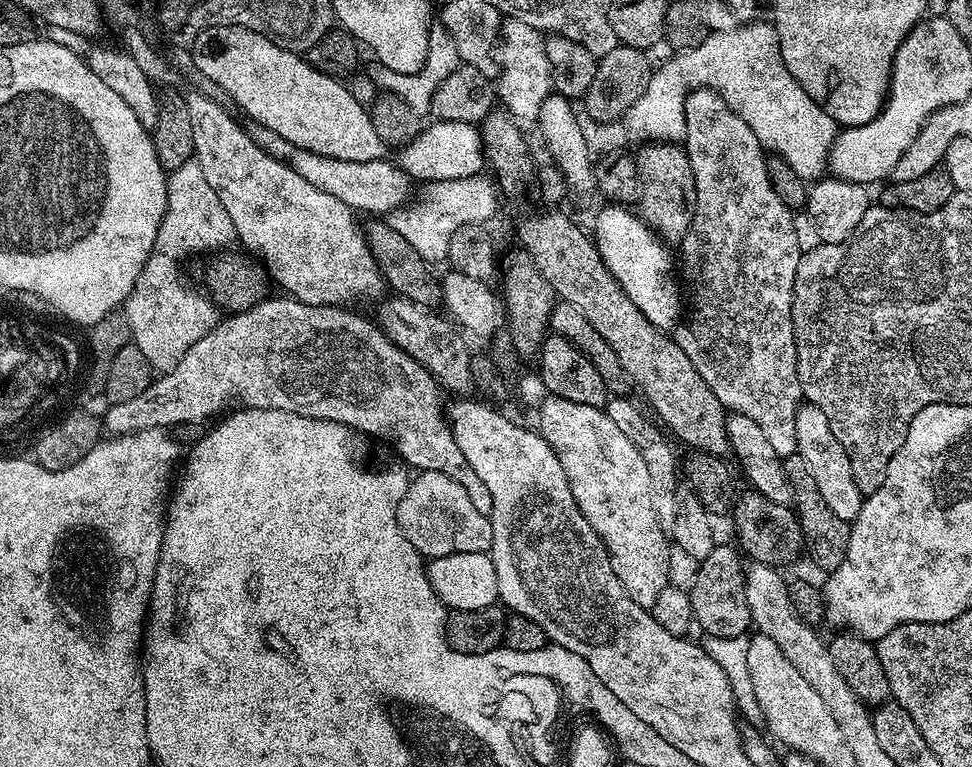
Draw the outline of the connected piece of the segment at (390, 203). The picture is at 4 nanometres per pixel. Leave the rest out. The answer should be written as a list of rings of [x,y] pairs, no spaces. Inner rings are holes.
[[[252,124],[250,131],[253,142],[262,150],[266,150],[266,154],[283,160],[295,172],[302,174],[302,178],[306,178],[310,186],[318,186],[318,190],[338,198],[338,202],[346,202],[346,206],[357,214],[363,214],[363,212],[391,214],[409,203],[413,195],[411,194],[414,187],[413,181],[400,169],[399,163],[392,161],[391,164],[391,159],[346,162],[345,159],[326,158],[322,154],[314,154],[314,150],[299,148],[288,142],[286,138],[282,138],[282,134],[274,134],[274,130],[261,124]]]

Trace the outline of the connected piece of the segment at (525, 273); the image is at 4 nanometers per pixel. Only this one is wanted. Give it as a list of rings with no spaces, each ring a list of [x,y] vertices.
[[[515,250],[508,256],[508,265],[503,265],[502,280],[504,276],[504,292],[502,288],[502,300],[506,305],[506,328],[512,338],[512,344],[516,348],[517,356],[521,358],[539,357],[540,348],[544,344],[544,337],[549,335],[550,325],[552,322],[552,311],[558,302],[556,291],[550,286],[550,282],[546,282],[546,278],[542,274],[542,270],[538,270],[538,266],[534,266],[534,258],[530,258],[530,254],[523,250]]]

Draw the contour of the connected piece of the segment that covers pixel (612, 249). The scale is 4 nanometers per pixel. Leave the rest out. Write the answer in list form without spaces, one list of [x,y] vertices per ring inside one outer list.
[[[604,206],[596,216],[594,239],[596,248],[610,274],[622,286],[625,294],[642,310],[642,314],[653,326],[661,330],[672,330],[681,323],[680,284],[672,273],[672,256],[665,244],[635,211],[624,206]]]

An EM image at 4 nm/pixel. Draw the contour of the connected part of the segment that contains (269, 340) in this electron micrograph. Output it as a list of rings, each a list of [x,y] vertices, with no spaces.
[[[265,298],[252,308],[247,308],[245,312],[234,312],[225,315],[223,319],[217,323],[215,328],[209,330],[205,336],[198,338],[198,342],[194,342],[194,346],[190,346],[190,350],[186,350],[186,354],[173,368],[167,369],[163,374],[157,375],[153,379],[152,384],[146,390],[142,390],[142,394],[138,394],[135,398],[130,398],[130,402],[118,402],[111,405],[107,410],[108,413],[102,416],[102,428],[105,433],[112,436],[125,436],[131,432],[150,432],[153,430],[172,430],[175,424],[196,424],[199,420],[206,420],[215,412],[223,413],[231,400],[237,400],[237,405],[244,408],[269,408],[270,410],[286,410],[293,412],[299,416],[309,416],[315,420],[329,420],[330,422],[338,422],[346,427],[355,430],[357,433],[366,432],[374,436],[381,436],[382,439],[392,439],[396,443],[396,452],[405,460],[403,463],[409,469],[416,472],[441,472],[450,478],[454,478],[454,482],[462,482],[462,486],[466,490],[466,494],[470,494],[470,502],[474,502],[477,510],[482,510],[482,514],[491,517],[492,507],[494,506],[494,498],[490,498],[490,490],[486,490],[486,485],[482,483],[482,478],[478,478],[478,474],[474,472],[470,466],[470,462],[466,462],[466,458],[462,454],[462,450],[458,450],[458,442],[454,442],[452,430],[449,421],[446,419],[445,413],[440,412],[440,392],[441,385],[431,372],[419,363],[413,356],[408,356],[396,343],[392,341],[388,335],[375,323],[371,324],[364,316],[359,316],[356,312],[348,312],[347,307],[333,306],[330,304],[303,304],[291,298],[283,298],[284,300],[272,300],[273,298]]]

